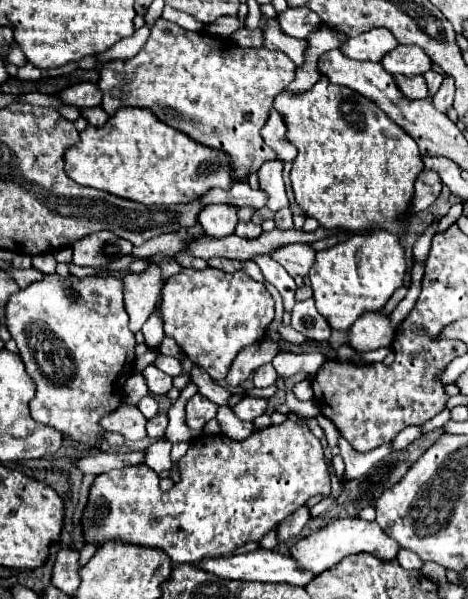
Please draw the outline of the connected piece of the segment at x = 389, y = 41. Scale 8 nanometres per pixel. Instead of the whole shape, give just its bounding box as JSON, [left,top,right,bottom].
[341,27,399,61]

